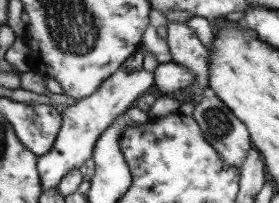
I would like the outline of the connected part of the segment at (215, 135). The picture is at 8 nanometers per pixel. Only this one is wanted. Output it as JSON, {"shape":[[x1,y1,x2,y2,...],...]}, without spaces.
{"shape":[[207,88,204,95,202,101,195,103,193,117,224,162,241,170,240,165,252,147,248,128,213,89]]}

